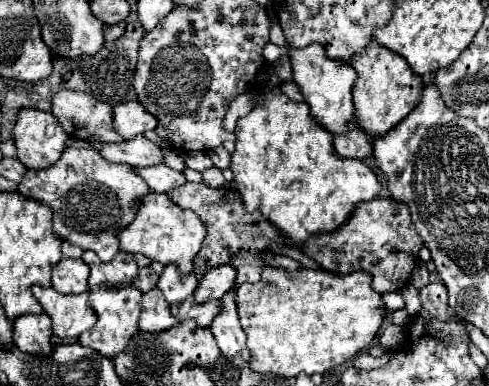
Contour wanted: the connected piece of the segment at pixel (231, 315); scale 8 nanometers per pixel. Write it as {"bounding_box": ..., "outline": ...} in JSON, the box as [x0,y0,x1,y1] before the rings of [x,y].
{"bounding_box":[210,291,246,359],"outline":[[[228,291],[222,297],[222,301],[224,301],[222,315],[218,315],[218,319],[214,319],[214,327],[210,327],[210,331],[216,337],[220,353],[226,359],[232,359],[242,349],[246,349],[246,335],[244,335],[244,331],[240,327],[240,321],[238,321],[234,291]]]}

